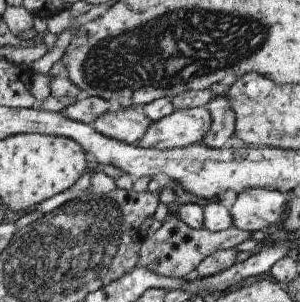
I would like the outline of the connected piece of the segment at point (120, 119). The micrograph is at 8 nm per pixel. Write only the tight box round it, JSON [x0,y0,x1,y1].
[94,107,150,144]

